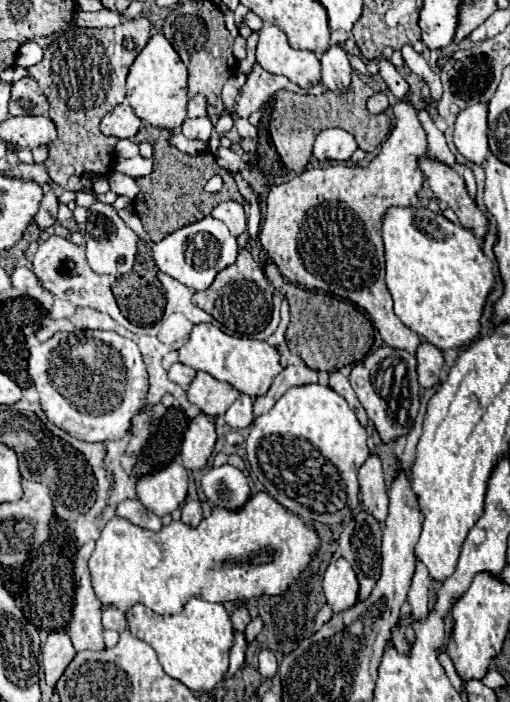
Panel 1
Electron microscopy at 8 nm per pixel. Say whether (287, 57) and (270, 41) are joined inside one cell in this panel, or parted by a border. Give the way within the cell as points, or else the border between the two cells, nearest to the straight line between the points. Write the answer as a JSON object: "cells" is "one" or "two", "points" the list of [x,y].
{"cells":"one","points":[[276,53]]}

